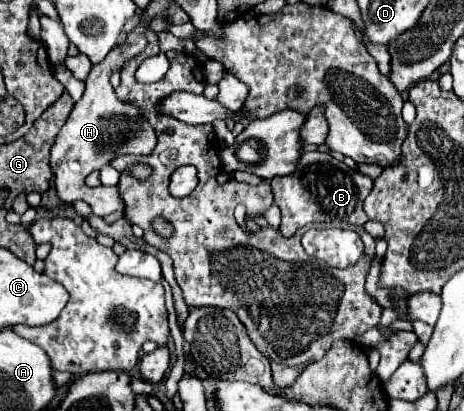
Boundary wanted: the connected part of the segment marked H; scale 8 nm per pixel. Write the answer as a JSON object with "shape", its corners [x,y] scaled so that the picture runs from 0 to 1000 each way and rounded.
{"shape":[[[319,58],[297,63],[272,112],[246,117],[237,122],[237,131],[228,136],[228,146],[220,146],[220,156],[198,161],[190,190],[185,190],[185,219],[181,234],[159,253],[159,268],[151,273],[142,302],[134,307],[134,316],[125,321],[116,355],[112,355],[112,375],[108,375],[108,404],[116,418],[116,453],[121,453],[121,472],[134,491],[159,491],[159,487],[185,487],[207,526],[228,526],[241,516],[263,516],[267,511],[267,491],[254,472],[254,457],[237,457],[237,453],[211,453],[211,457],[190,457],[181,448],[185,428],[203,414],[216,414],[220,404],[237,399],[246,384],[254,384],[259,375],[328,375],[341,336],[336,336],[336,316],[332,307],[306,282],[302,263],[293,253],[267,248],[250,234],[241,204],[237,204],[237,175],[246,165],[263,165],[263,156],[310,122],[315,112],[315,78]]]}

